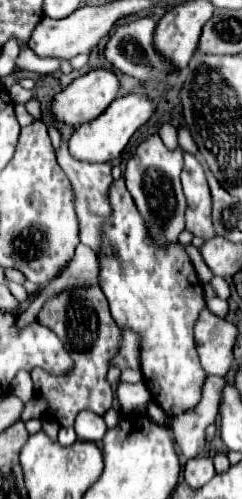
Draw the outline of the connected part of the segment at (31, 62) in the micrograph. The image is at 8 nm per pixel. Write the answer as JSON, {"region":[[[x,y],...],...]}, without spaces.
{"region":[[[23,48],[19,58],[17,58],[17,68],[23,70],[33,70],[33,72],[57,72],[61,66],[61,60],[58,58],[41,58],[29,48]]]}

